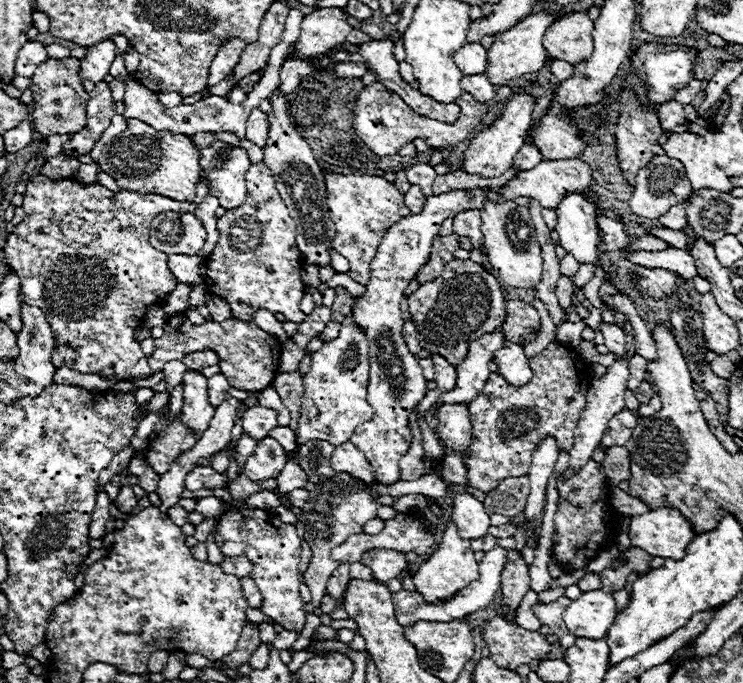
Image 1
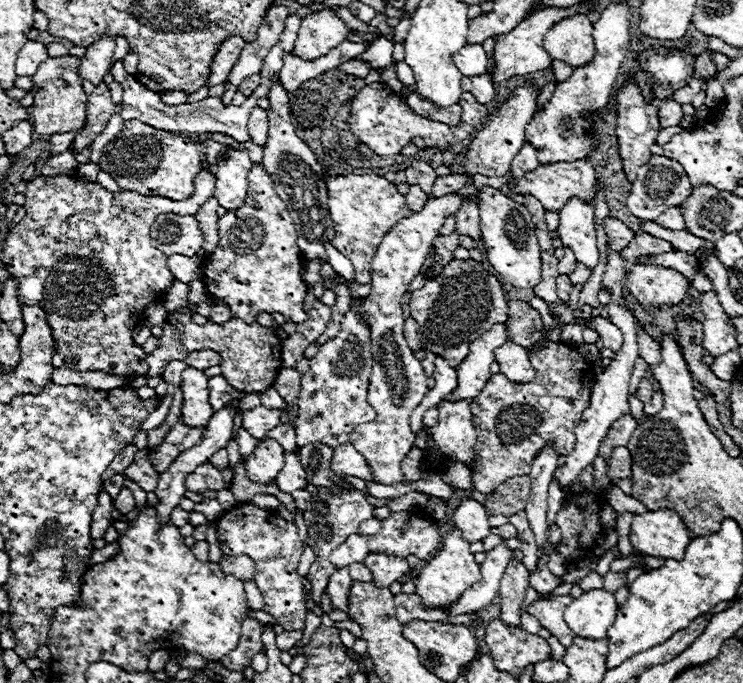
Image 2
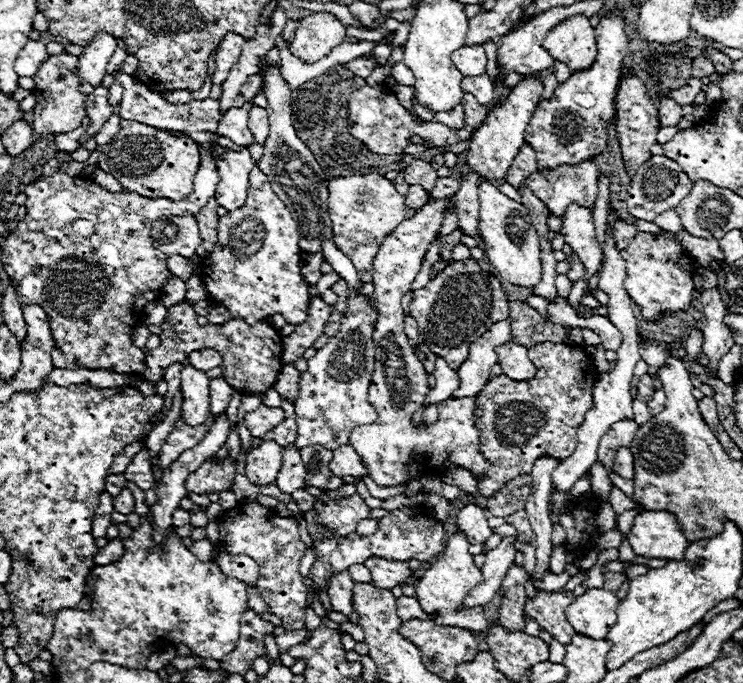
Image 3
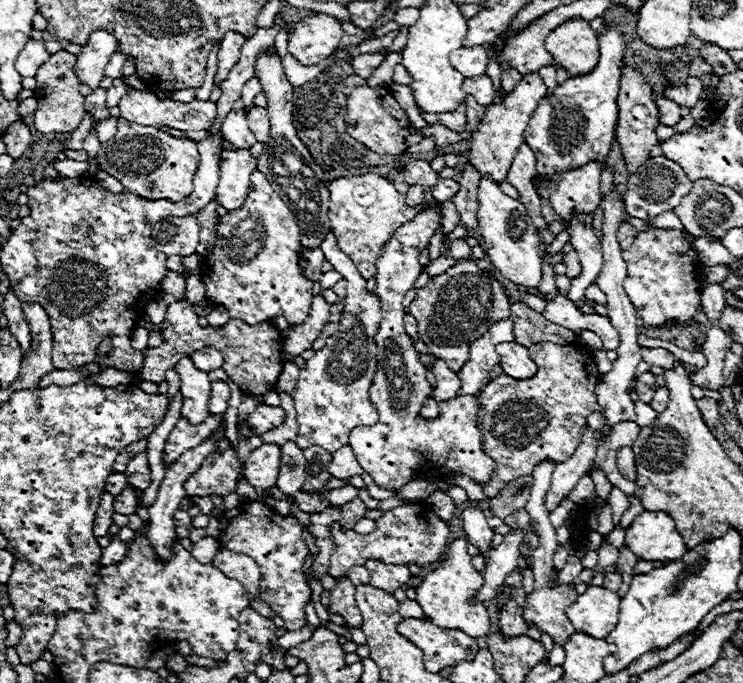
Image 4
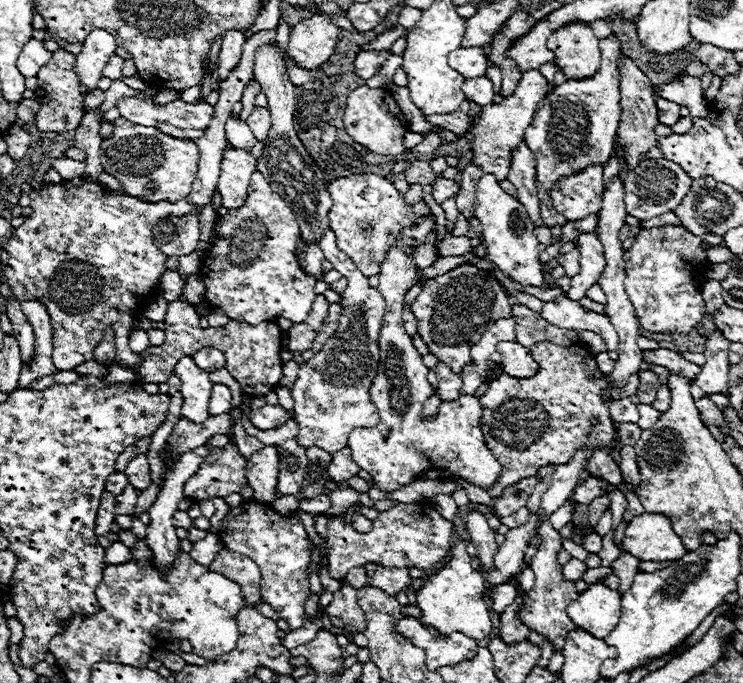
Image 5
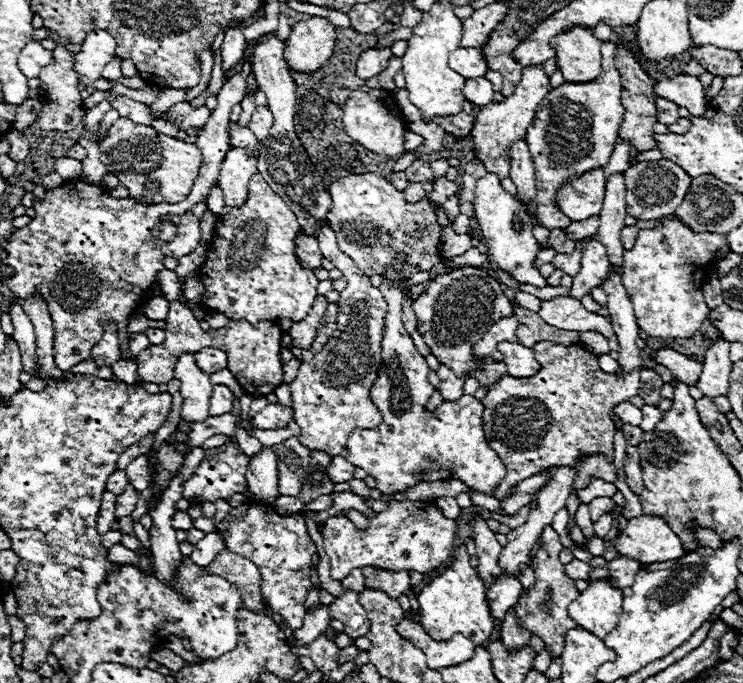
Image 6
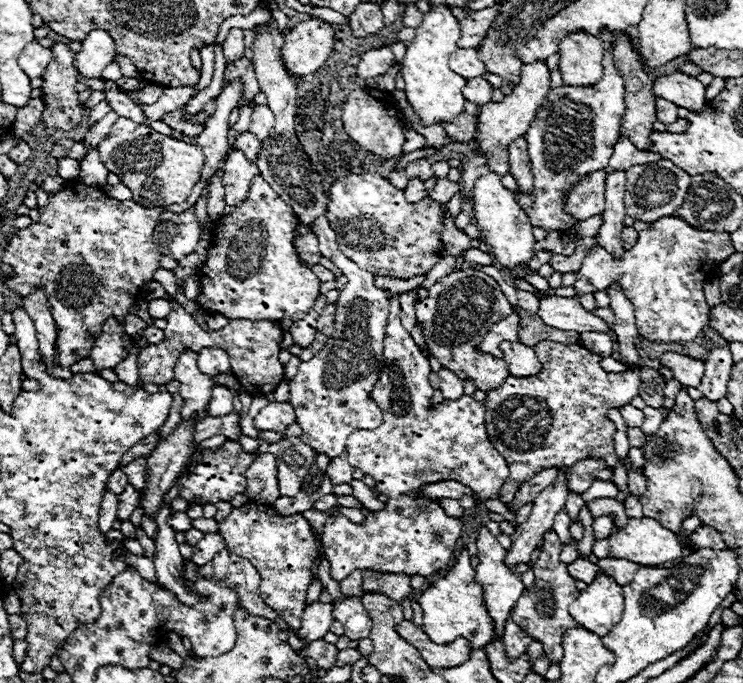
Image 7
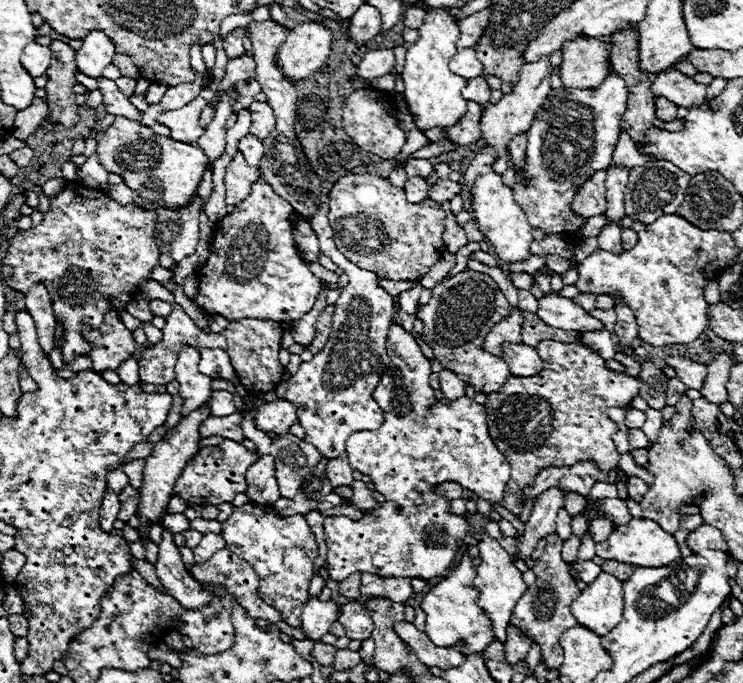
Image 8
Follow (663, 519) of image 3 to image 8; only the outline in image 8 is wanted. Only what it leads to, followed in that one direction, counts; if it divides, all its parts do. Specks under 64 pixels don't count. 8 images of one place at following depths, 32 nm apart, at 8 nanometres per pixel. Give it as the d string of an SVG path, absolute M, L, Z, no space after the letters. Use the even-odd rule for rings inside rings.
M632 518L626 526L614 526L612 534L596 544L596 556L604 560L616 560L632 566L644 566L644 568L658 568L674 562L680 556L680 548L672 534L664 532L656 522L646 518Z

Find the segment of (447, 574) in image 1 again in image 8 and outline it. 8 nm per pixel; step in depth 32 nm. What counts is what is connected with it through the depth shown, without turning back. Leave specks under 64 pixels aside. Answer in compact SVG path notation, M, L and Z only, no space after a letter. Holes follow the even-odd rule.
M462 554L460 564L444 578L440 580L422 600L422 610L426 612L426 634L436 646L452 646L458 642L464 642L464 654L472 652L484 652L488 644L494 642L494 634L490 628L490 620L486 614L478 608L478 590L474 588L476 568L472 566L472 560L468 554Z

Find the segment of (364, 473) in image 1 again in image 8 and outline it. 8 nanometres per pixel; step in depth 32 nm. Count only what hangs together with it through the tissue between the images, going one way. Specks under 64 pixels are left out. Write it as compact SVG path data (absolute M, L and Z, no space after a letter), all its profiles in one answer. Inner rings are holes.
M346 458L328 460L328 464L326 464L326 476L328 476L332 488L350 486L350 484L354 482L354 478L352 478L352 468L350 468L350 464L348 464Z

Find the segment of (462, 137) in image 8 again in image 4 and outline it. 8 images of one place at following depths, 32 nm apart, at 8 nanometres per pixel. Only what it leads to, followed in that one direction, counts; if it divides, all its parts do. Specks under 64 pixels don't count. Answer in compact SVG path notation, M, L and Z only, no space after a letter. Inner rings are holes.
M460 104L460 108L456 108L456 112L446 112L446 114L426 114L424 110L420 110L422 118L430 124L442 124L454 132L464 132L466 130L466 104Z

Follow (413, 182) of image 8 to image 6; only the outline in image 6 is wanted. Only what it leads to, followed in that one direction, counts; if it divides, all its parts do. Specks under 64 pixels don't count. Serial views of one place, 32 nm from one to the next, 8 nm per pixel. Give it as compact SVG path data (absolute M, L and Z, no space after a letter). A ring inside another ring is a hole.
M408 182L408 188L406 188L406 192L404 192L404 198L406 198L408 202L422 200L424 196L426 196L426 192L424 192L424 188L422 188L420 182Z

